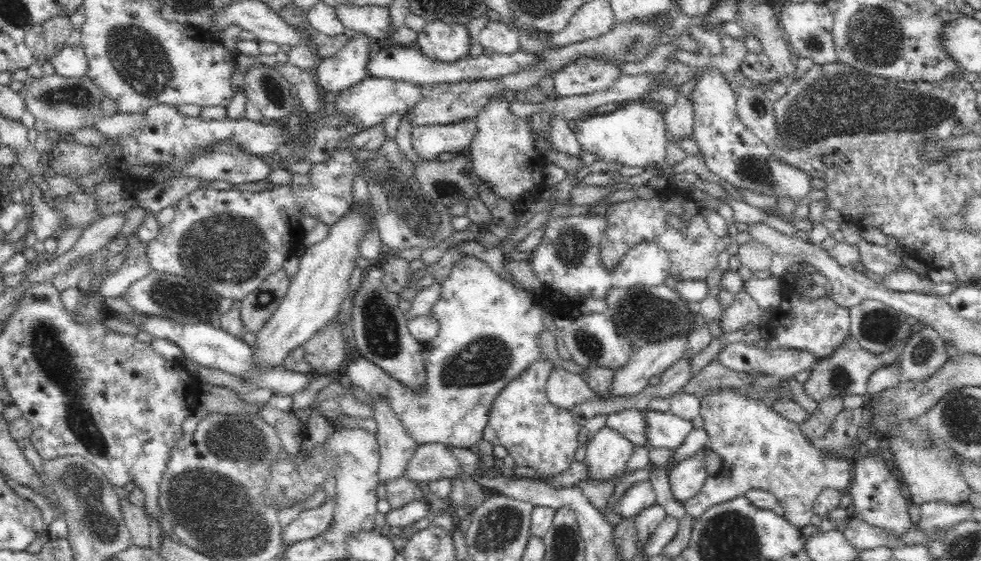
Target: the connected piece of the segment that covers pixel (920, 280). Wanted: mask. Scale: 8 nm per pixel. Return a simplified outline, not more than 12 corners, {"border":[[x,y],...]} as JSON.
{"border":[[912,270],[882,278],[894,292],[937,294],[945,299],[957,283],[934,283]]}

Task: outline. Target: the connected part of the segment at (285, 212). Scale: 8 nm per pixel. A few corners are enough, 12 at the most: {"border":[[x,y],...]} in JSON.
{"border":[[359,168],[308,184],[197,188],[148,242],[156,272],[242,300],[330,227]]}

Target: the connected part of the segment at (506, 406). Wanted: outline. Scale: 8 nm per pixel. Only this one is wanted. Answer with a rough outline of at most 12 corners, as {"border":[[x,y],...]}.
{"border":[[539,361],[494,398],[481,439],[540,480],[575,462],[580,428]]}

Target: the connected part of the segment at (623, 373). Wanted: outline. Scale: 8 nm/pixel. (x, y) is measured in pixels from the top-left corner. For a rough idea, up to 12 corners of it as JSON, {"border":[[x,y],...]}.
{"border":[[689,334],[644,344],[615,370],[611,394],[642,392],[684,357]]}

